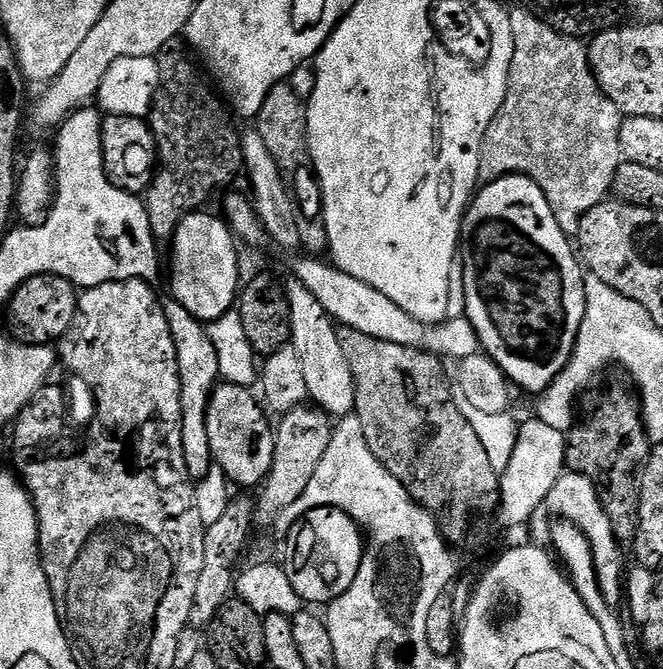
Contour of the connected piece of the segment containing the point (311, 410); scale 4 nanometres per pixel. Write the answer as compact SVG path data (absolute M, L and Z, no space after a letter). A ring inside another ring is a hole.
M301 406L283 413L279 417L280 425L275 425L276 445L274 446L274 462L272 473L262 485L264 493L258 500L258 516L264 520L275 521L283 513L295 509L299 505L303 492L312 479L320 471L320 463L333 430L333 421L328 413L320 411L315 406ZM293 507L293 508L292 508Z

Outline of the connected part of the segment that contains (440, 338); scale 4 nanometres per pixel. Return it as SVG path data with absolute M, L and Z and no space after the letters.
M296 255L300 256L292 260L291 275L301 280L306 290L310 290L314 298L318 298L322 310L326 310L326 314L332 317L337 325L352 328L356 332L382 342L390 342L407 348L420 348L423 352L431 352L432 355L441 358L449 356L453 362L481 355L480 339L467 315L453 320L447 319L440 324L423 324L418 322L418 318L410 318L410 314L406 314L406 310L402 310L398 302L390 302L390 298L386 298L382 290L374 290L374 286L366 282L358 282L358 278L346 274L341 268L331 263L323 264L320 261L323 259L315 255Z

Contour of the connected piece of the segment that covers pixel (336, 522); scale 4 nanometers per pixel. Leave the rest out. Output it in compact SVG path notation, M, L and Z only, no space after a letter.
M312 508L302 516L286 537L290 586L294 586L301 601L327 606L350 590L364 556L366 536L354 518L340 509Z

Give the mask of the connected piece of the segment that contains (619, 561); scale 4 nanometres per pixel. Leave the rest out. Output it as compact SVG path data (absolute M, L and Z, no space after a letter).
M565 471L558 478L554 490L550 490L546 501L547 511L557 512L557 517L574 523L590 542L593 550L594 566L597 568L597 580L600 583L602 594L610 605L619 605L622 600L622 589L626 584L626 567L622 546L614 534L614 526L610 526L610 518L606 518L606 510L602 510L602 502L596 493L592 480L577 472Z

